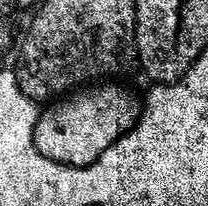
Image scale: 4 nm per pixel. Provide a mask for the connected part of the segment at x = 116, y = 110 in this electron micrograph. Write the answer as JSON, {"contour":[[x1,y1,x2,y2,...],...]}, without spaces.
{"contour":[[93,88,79,91,39,115,34,141,44,158,69,168,91,168,123,134,131,132,142,119,143,101,137,100,128,89]]}

